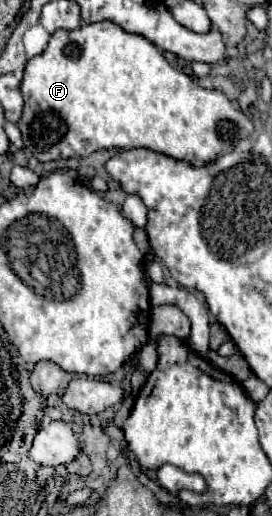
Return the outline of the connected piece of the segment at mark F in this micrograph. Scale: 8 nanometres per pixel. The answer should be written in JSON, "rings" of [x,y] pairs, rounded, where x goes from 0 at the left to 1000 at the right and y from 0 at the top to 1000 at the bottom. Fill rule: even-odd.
{"rings":[[[397,39],[309,47],[309,50],[279,54],[279,58],[213,58],[213,62],[199,62],[184,70],[184,78],[176,78],[169,97],[147,109],[110,112],[110,120],[96,124],[88,155],[74,163],[74,174],[81,174],[81,186],[88,186],[88,217],[81,217],[74,233],[66,233],[66,248],[81,256],[88,287],[147,314],[221,310],[221,306],[301,306],[301,302],[324,302],[324,298],[338,298],[353,291],[390,291],[390,287],[463,287],[463,291],[478,291],[478,287],[544,287],[544,291],[632,302],[647,310],[676,310],[676,314],[699,314],[713,322],[743,322],[743,318],[765,318],[772,310],[787,310],[816,291],[846,295],[860,287],[868,271],[912,267],[919,256],[926,256],[926,236],[875,209],[860,209],[860,202],[816,178],[757,174],[757,171],[728,167],[669,136],[632,132],[610,120],[610,112],[596,109],[596,101],[551,78],[537,78],[529,70],[507,70],[507,66],[478,66],[478,62],[449,58],[441,50],[397,43]]]}

